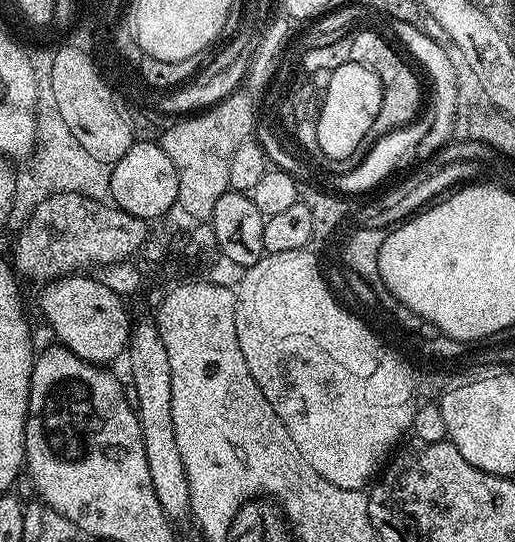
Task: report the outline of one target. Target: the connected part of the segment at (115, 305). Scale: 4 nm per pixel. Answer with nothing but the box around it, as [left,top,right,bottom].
[41,276,131,366]

